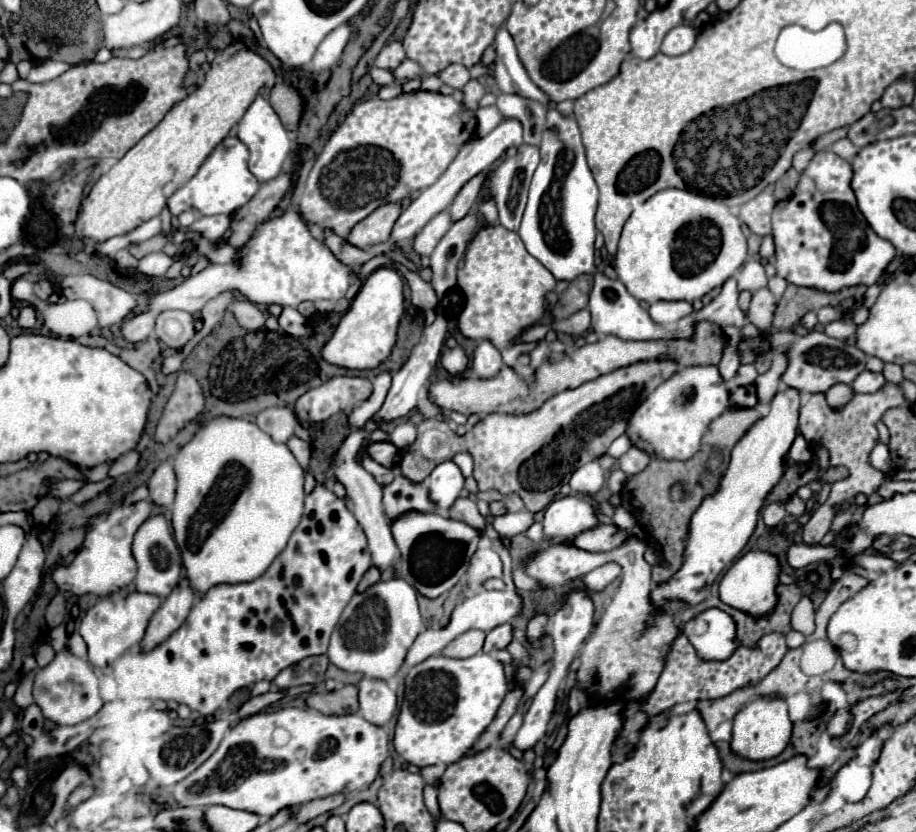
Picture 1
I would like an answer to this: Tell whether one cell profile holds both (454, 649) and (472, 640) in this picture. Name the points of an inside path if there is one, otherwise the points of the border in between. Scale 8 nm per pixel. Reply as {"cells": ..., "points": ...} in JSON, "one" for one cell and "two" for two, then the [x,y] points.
{"cells":"one","points":[[463,644]]}

